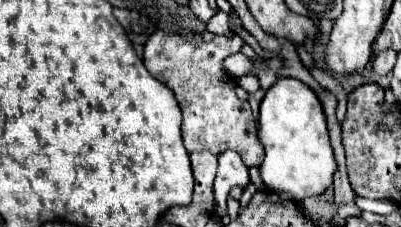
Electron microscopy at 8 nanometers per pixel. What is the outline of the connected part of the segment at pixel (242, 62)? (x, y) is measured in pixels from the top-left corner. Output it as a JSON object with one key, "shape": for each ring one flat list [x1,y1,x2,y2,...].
{"shape":[[240,52,224,58,224,70,226,70,230,76,234,76,234,78,240,78,242,74,248,74,250,68,252,68,250,58,244,56,244,54,240,54]]}

